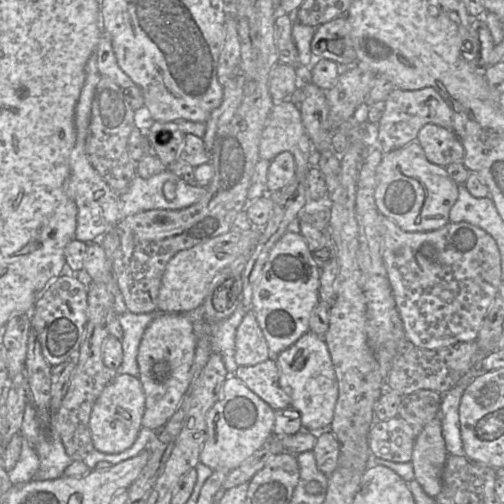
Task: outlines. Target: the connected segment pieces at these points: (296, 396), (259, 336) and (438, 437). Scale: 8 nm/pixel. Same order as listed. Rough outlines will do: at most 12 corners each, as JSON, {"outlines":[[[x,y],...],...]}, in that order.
{"outlines":[[[308,331],[273,361],[302,429],[327,430],[338,383]],[[250,310],[237,327],[235,362],[269,359],[269,347]],[[438,416],[415,438],[415,480],[432,498],[448,456]]]}

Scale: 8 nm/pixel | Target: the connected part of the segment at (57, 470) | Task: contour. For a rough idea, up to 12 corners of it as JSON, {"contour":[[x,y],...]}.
{"contour":[[29,402],[20,433],[35,448],[39,467],[33,479],[63,476],[72,459],[58,433],[40,427]]}

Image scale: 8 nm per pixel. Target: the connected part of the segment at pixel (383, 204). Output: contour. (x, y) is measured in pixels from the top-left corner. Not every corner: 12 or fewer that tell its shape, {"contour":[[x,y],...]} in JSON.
{"contour":[[411,142],[376,170],[378,211],[406,232],[449,223],[458,184]]}

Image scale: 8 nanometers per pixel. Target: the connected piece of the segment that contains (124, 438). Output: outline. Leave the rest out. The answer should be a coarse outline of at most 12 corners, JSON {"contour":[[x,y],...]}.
{"contour":[[116,375],[89,418],[99,452],[130,448],[142,428],[140,380]]}

